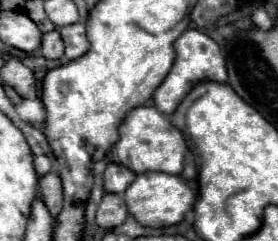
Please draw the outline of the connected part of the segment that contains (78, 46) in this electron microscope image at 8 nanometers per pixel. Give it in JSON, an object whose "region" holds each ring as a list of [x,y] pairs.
{"region":[[[74,23],[68,27],[58,29],[62,35],[62,41],[66,45],[66,57],[68,59],[78,59],[88,51],[88,39],[86,39],[86,27],[84,23]]]}

